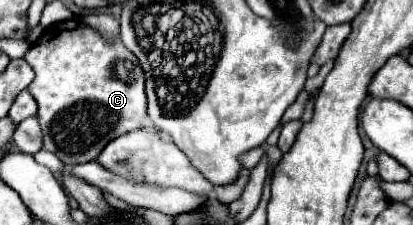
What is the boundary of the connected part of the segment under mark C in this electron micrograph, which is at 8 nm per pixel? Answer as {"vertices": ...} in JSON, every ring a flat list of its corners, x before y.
{"vertices":[[73,18,49,26,29,48,25,60,35,70,35,80,27,90,37,102,37,120,43,130,43,150,53,152,65,166,95,160,113,138,143,126,147,116,145,74,139,60,123,46,123,42,107,44,97,30]]}

